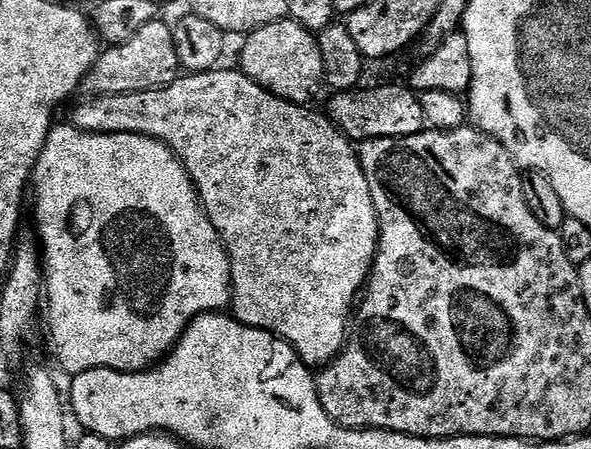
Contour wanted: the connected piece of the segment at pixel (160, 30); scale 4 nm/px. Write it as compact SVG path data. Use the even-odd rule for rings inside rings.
M157 19L146 23L134 39L105 48L95 67L84 76L83 92L97 97L104 97L107 93L141 93L147 89L161 89L181 76L178 51L174 51L172 25L163 25L162 21Z

